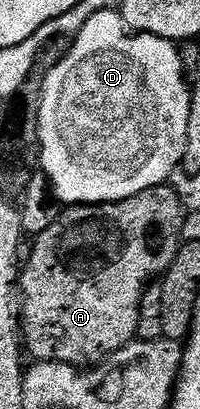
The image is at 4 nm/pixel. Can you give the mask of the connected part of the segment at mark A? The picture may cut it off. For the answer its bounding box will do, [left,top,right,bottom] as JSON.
[20,183,184,367]

